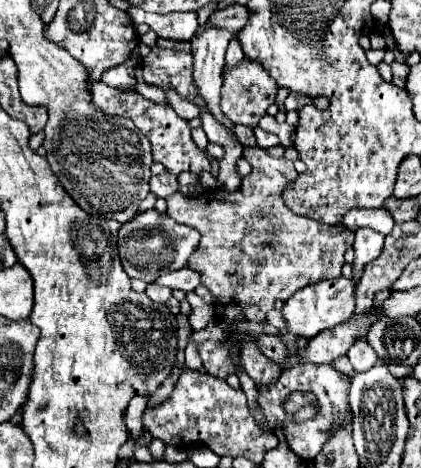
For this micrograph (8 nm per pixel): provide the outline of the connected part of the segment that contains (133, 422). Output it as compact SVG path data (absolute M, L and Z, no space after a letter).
M135 396L129 402L129 408L125 412L125 424L129 430L129 438L139 438L137 434L143 434L143 428L139 428L139 402L147 402L147 396Z

